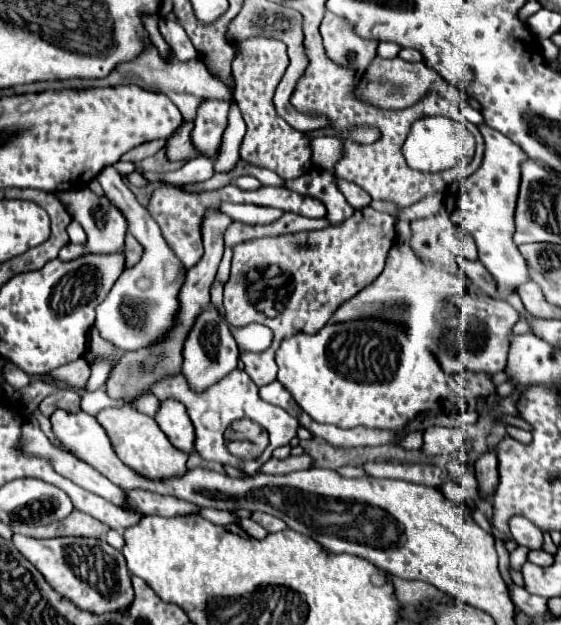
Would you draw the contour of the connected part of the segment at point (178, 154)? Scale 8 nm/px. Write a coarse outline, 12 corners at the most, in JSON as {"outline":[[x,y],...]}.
{"outline":[[183,120],[167,138],[165,154],[171,162],[197,158],[191,142],[193,122]]}

